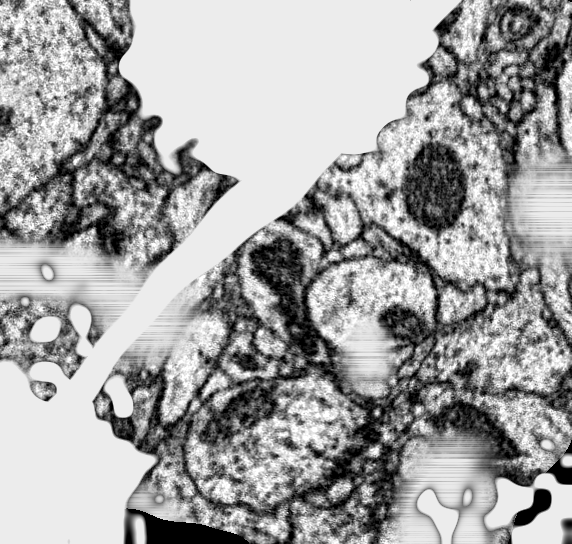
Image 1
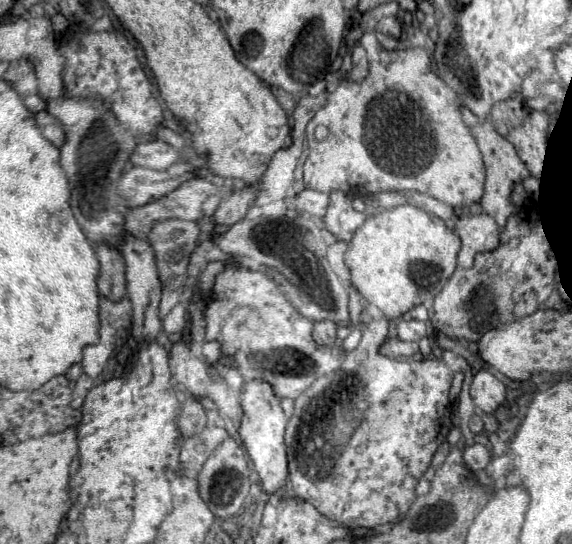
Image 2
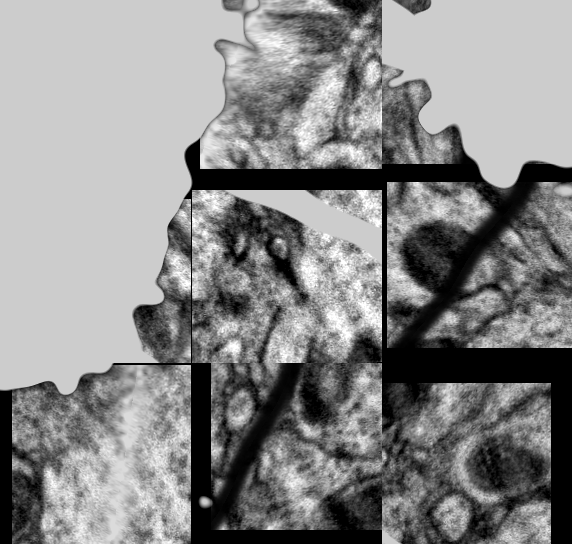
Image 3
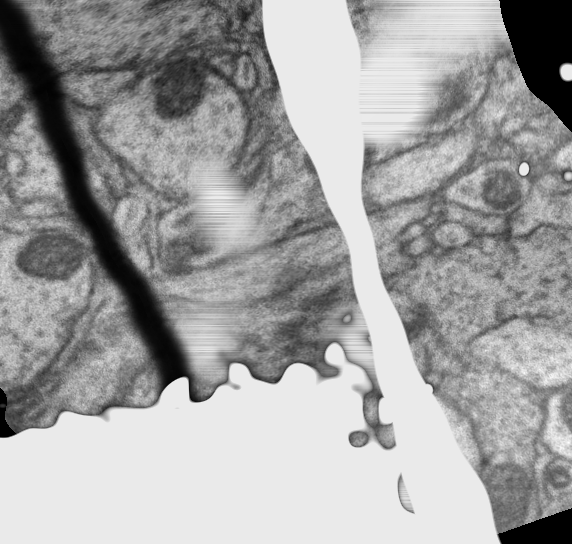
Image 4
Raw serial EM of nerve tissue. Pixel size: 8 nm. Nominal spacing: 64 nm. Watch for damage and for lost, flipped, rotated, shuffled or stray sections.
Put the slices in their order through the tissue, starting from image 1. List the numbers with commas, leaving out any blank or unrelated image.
1, 4, 3, 2

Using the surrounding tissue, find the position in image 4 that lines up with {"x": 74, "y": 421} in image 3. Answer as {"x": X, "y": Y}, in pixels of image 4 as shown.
{"x": 483, "y": 372}

